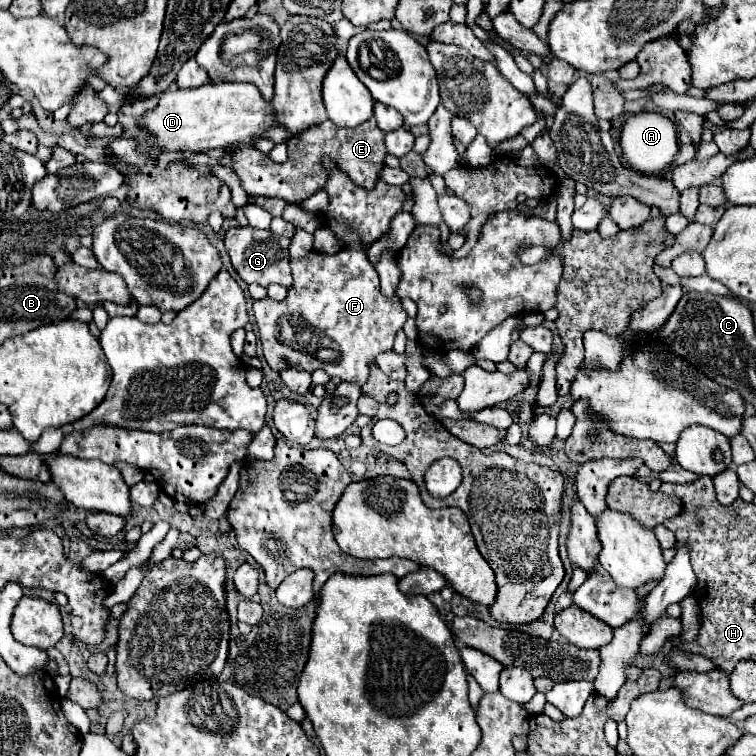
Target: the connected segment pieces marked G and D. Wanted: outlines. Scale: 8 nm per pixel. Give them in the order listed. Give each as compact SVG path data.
M251 226L243 228L229 228L225 234L225 250L231 258L231 264L239 278L247 284L259 284L259 286L269 286L269 284L281 284L281 286L291 286L291 268L289 268L289 238L275 236L269 230L255 230Z
M209 82L193 90L163 92L157 108L139 118L139 126L147 128L155 136L155 142L151 144L153 148L171 152L209 152L231 144L249 144L255 138L261 138L273 126L279 126L273 110L273 104L263 100L261 92L253 84Z

